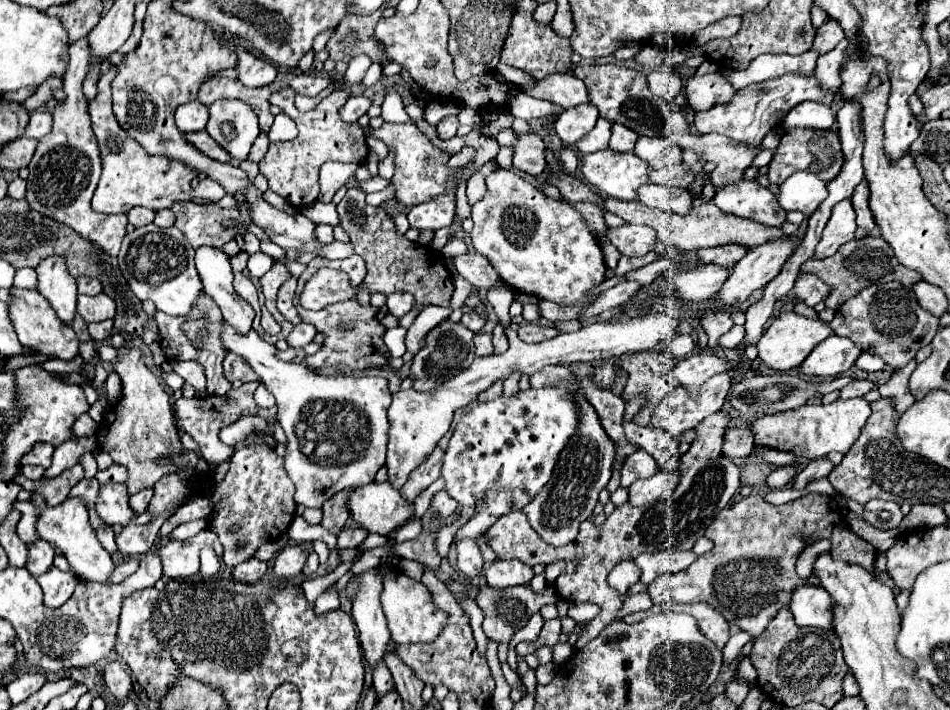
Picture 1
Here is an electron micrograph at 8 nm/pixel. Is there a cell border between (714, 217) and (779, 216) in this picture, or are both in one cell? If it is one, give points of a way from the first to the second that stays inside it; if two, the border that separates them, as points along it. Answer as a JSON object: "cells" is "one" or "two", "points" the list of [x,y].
{"cells":"two","points":[[714,201],[715,205],[725,215],[735,215],[735,217],[750,219],[752,222],[760,223],[760,226],[780,227]]}

